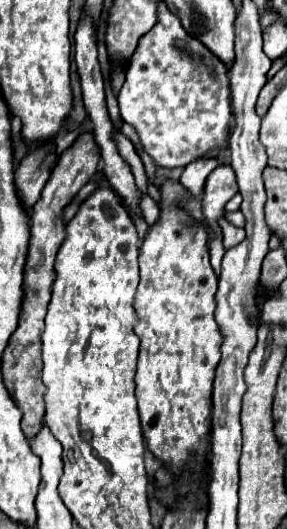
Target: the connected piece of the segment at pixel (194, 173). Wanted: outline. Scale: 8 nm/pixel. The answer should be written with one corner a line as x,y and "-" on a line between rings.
197,158
191,164
185,166
183,174
181,174
181,182
195,194
199,196
203,190
203,184
207,180
207,176
211,174
211,170
215,170
219,164
217,158

